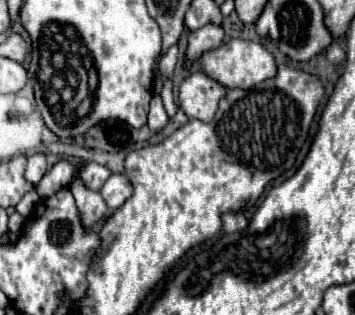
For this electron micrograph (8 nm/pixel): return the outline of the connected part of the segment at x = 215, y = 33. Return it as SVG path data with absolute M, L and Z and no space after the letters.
M205 24L203 28L189 34L189 46L187 46L187 64L191 58L199 58L201 52L219 48L223 42L225 30L221 24Z

